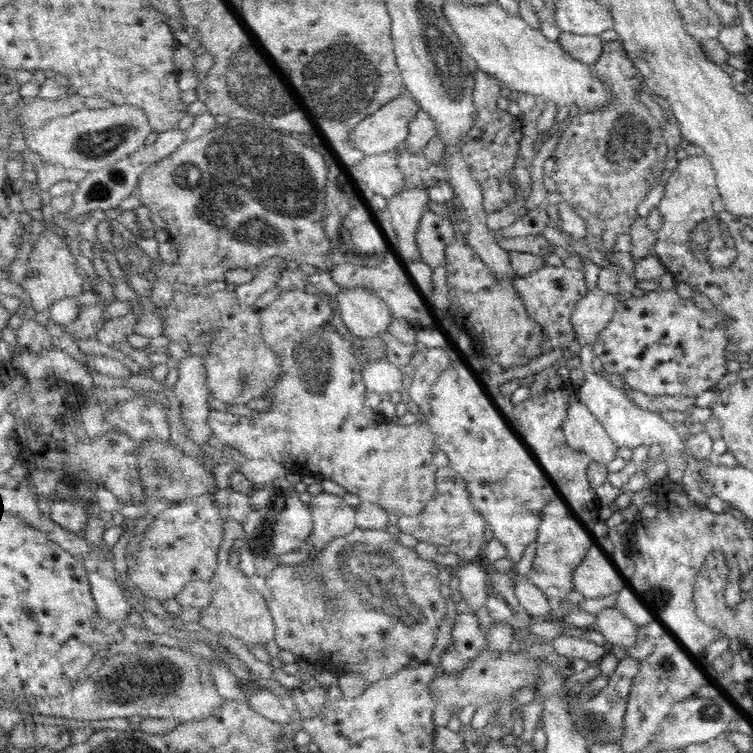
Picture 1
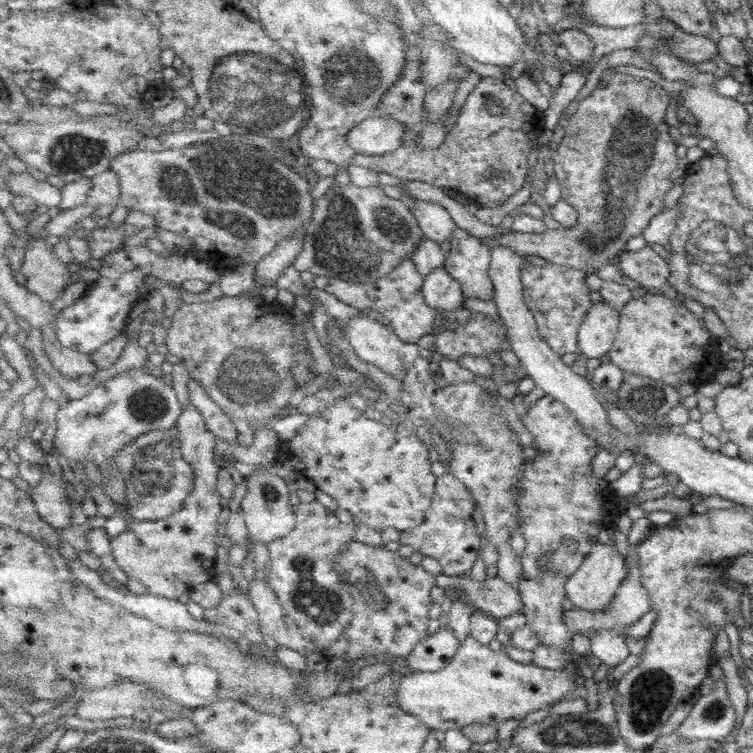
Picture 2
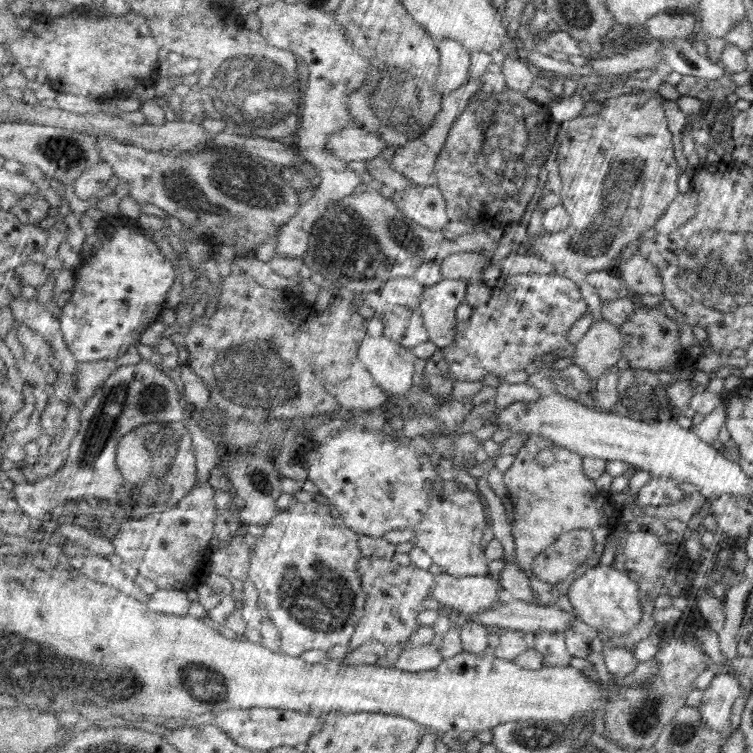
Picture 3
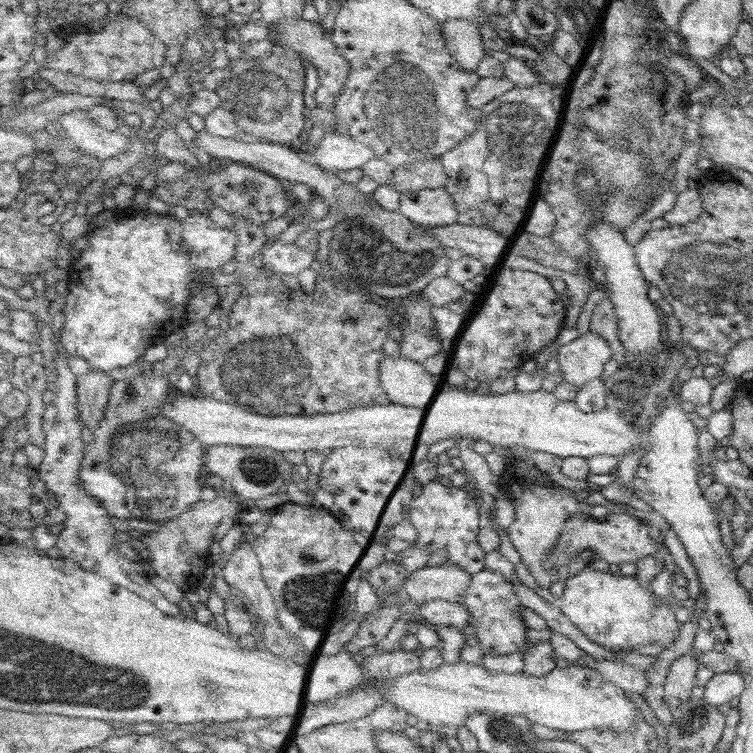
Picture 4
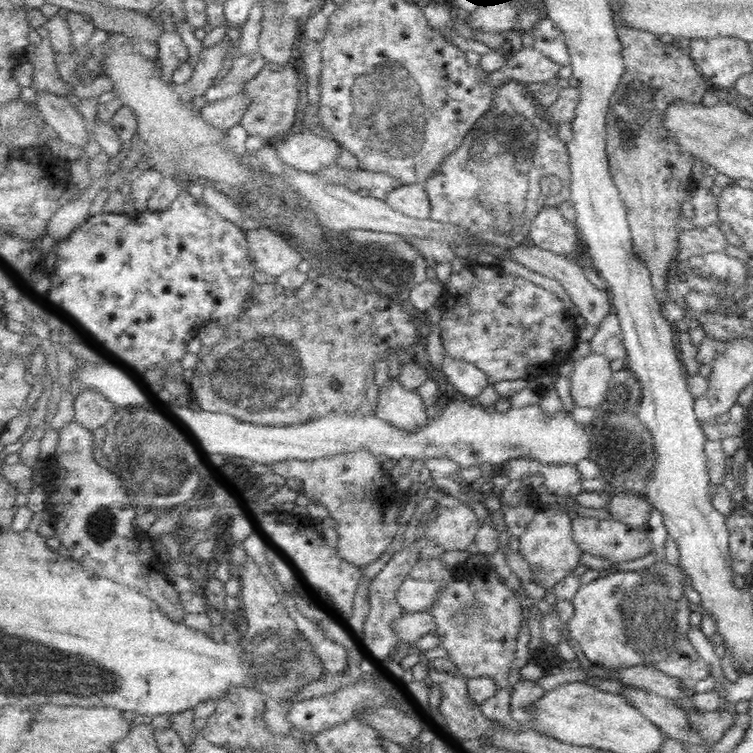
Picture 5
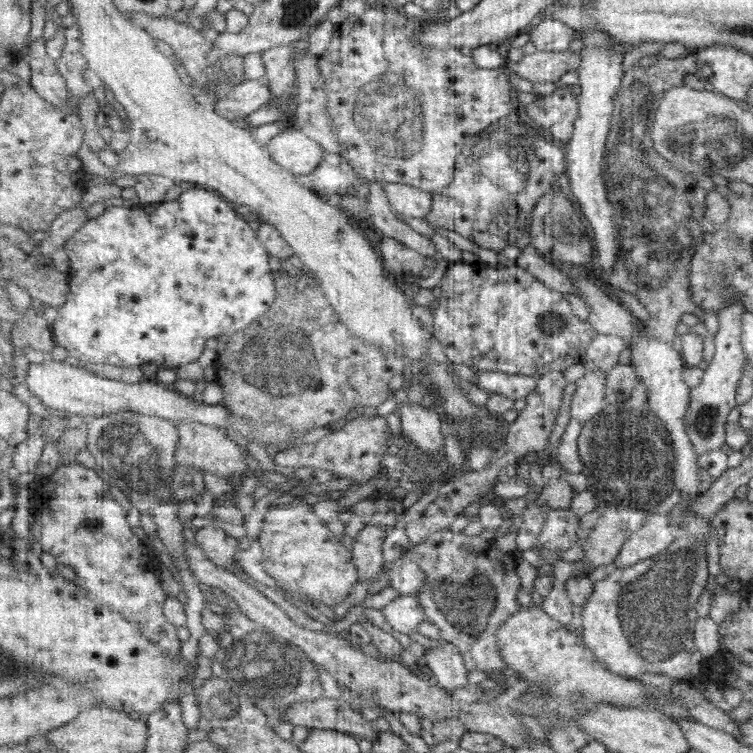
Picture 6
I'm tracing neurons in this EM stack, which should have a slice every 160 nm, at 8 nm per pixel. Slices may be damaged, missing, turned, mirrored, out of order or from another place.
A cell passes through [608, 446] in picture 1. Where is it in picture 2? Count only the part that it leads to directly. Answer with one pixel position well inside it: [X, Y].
[543, 363]

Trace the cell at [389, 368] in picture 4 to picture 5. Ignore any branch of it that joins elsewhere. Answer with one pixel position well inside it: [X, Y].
[399, 404]

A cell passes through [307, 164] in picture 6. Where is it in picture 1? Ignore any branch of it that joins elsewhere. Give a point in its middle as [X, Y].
[386, 131]

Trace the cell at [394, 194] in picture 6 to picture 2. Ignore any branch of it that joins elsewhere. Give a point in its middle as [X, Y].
[438, 225]

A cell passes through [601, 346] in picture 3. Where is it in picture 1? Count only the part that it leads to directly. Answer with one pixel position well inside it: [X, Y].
[592, 317]

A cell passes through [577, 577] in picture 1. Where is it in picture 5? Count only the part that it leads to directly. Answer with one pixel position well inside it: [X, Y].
[624, 620]

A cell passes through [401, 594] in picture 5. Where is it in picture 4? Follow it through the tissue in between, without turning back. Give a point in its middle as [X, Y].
[448, 583]

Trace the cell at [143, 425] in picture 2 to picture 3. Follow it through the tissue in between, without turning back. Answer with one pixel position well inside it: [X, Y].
[138, 394]

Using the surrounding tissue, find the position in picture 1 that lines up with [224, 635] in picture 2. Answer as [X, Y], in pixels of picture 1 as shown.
[227, 633]

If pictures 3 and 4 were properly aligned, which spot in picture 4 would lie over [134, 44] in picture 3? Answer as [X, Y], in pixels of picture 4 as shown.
[137, 45]

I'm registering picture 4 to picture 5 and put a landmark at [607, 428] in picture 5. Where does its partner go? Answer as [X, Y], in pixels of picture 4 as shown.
[600, 422]

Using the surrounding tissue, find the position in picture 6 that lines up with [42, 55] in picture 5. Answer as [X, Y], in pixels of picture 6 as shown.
[46, 51]

